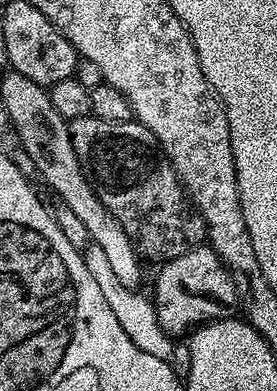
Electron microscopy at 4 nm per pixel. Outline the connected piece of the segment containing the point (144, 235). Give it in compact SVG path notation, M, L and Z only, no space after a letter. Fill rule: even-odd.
M91 115L79 117L68 126L74 155L78 155L80 166L89 178L94 179L96 198L106 207L106 211L126 231L137 254L145 262L163 263L190 251L205 240L204 221L196 211L196 206L188 199L180 176L174 171L170 159L161 149L158 139L149 129L133 119L114 123L110 119L98 119Z

